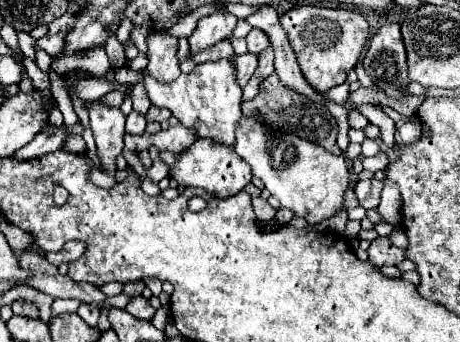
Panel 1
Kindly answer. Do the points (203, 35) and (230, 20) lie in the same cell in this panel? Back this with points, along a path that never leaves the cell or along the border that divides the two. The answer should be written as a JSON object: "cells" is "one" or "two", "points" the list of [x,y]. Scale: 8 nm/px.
{"cells":"one","points":[[213,22],[226,29]]}

